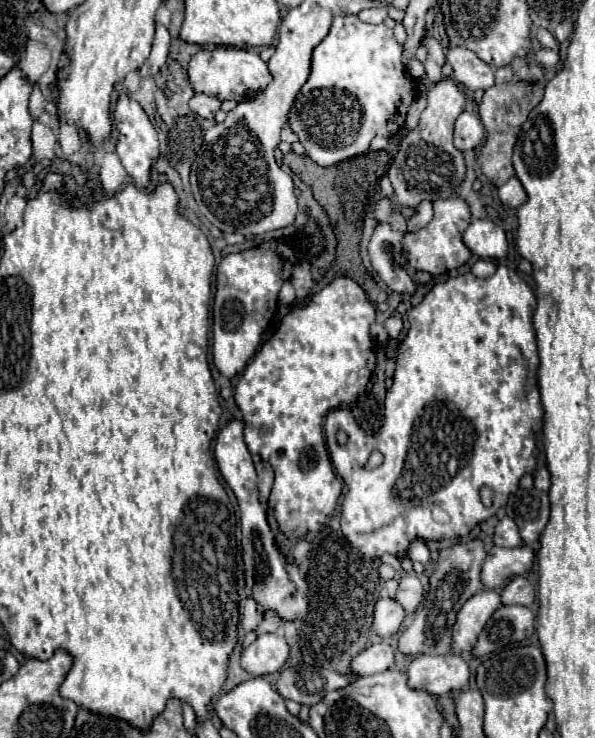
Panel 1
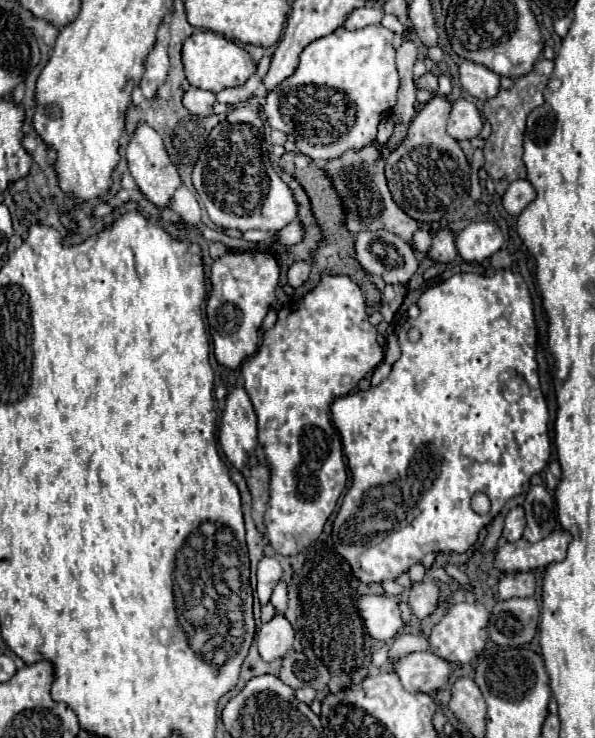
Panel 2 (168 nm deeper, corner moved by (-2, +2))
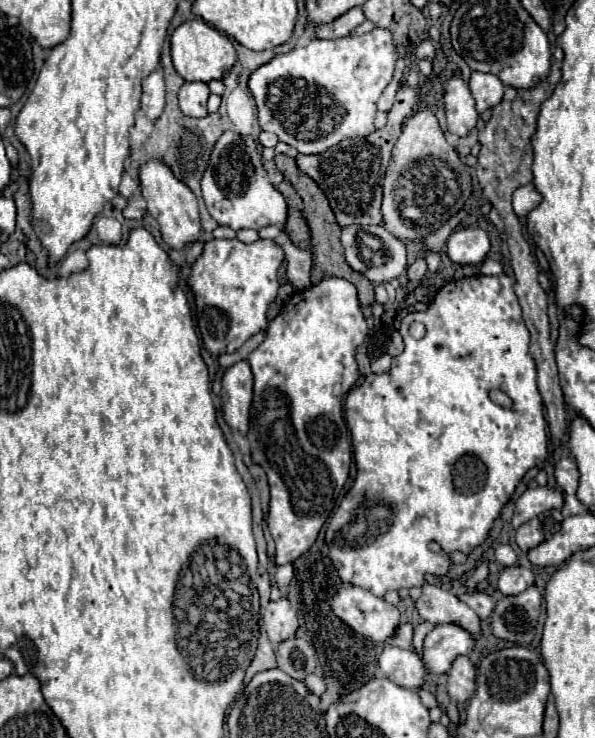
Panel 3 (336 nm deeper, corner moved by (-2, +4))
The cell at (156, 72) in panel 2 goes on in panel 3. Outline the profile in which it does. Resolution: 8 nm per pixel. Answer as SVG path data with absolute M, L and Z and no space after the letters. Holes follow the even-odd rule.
M154 70L146 80L144 80L144 94L142 94L142 112L148 120L156 122L164 110L164 78L162 70Z

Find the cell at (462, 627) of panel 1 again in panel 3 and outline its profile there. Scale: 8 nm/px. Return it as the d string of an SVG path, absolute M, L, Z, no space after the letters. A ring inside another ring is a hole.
M438 624L422 646L422 660L430 674L444 674L450 670L458 654L468 654L474 648L472 636L456 624Z

